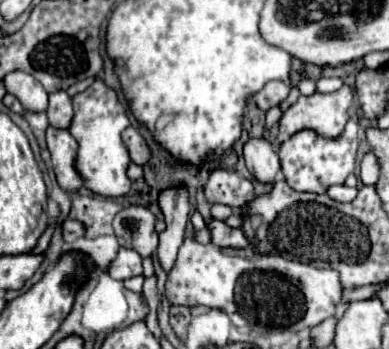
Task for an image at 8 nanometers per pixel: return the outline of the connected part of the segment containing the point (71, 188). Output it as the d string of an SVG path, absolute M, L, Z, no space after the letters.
M48 126L46 142L52 154L52 168L54 168L58 184L66 192L76 192L82 186L82 178L74 170L74 160L76 160L76 150L78 150L76 140L72 138L68 130Z

